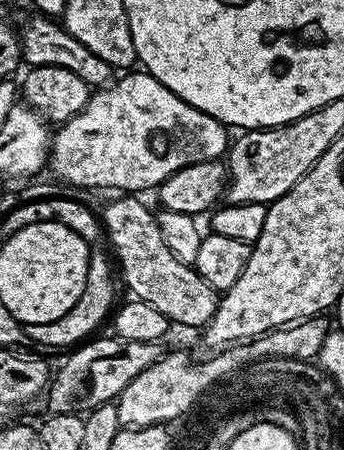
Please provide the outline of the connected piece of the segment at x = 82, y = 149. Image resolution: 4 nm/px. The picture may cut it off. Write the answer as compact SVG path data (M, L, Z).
M127 72L122 76L116 77L110 84L96 89L90 100L85 104L85 108L81 108L81 112L77 112L77 116L73 116L69 121L62 123L58 127L59 130L54 131L53 137L49 142L49 170L52 170L59 178L64 178L71 186L84 186L87 190L115 190L111 192L139 192L135 190L151 190L158 188L166 178L173 176L173 172L177 172L181 168L185 168L189 164L197 164L198 162L214 162L222 159L229 149L228 127L222 122L216 120L213 116L209 116L205 112L201 112L197 108L193 108L185 100L181 100L169 88L165 88L165 84L161 84L153 75L146 72Z

